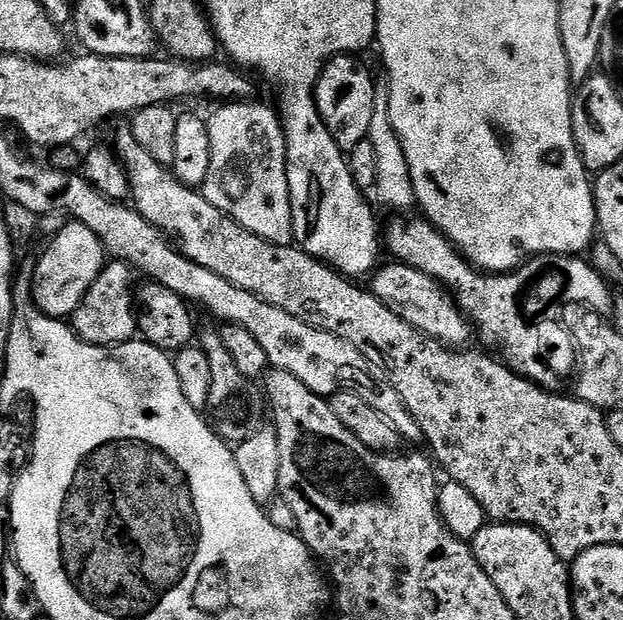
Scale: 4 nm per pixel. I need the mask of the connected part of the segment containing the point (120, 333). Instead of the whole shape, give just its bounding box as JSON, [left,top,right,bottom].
[72,260,139,345]

